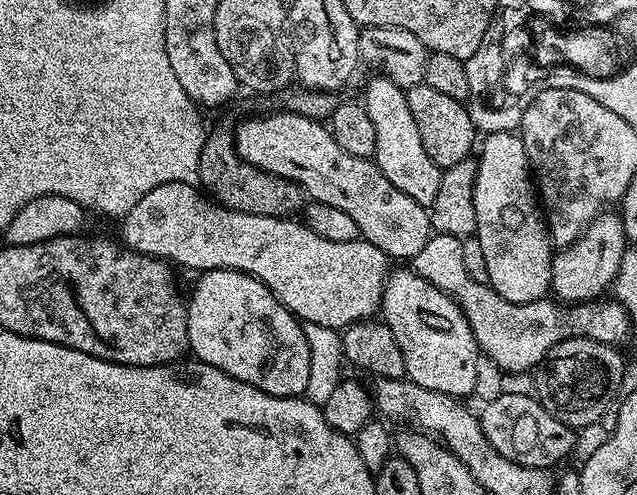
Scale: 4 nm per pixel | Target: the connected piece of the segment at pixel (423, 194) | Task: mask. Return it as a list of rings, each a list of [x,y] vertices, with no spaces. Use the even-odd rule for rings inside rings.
[[[383,77],[375,78],[365,85],[362,96],[366,113],[370,113],[370,121],[374,121],[374,162],[394,189],[402,189],[402,193],[406,193],[406,197],[414,197],[418,205],[431,208],[434,197],[438,197],[442,169],[430,161],[430,153],[426,153],[422,145],[422,136],[418,134],[418,125],[414,125],[405,88]]]

